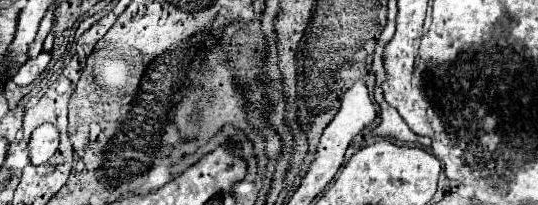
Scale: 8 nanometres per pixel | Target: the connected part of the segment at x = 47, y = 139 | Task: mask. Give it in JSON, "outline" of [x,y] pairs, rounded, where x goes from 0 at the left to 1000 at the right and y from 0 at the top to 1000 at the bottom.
{"outline":[[[78,605],[71,615],[52,693],[52,741],[56,741],[56,790],[63,810],[82,800],[93,761],[100,761],[108,722],[108,624],[97,605]]]}

